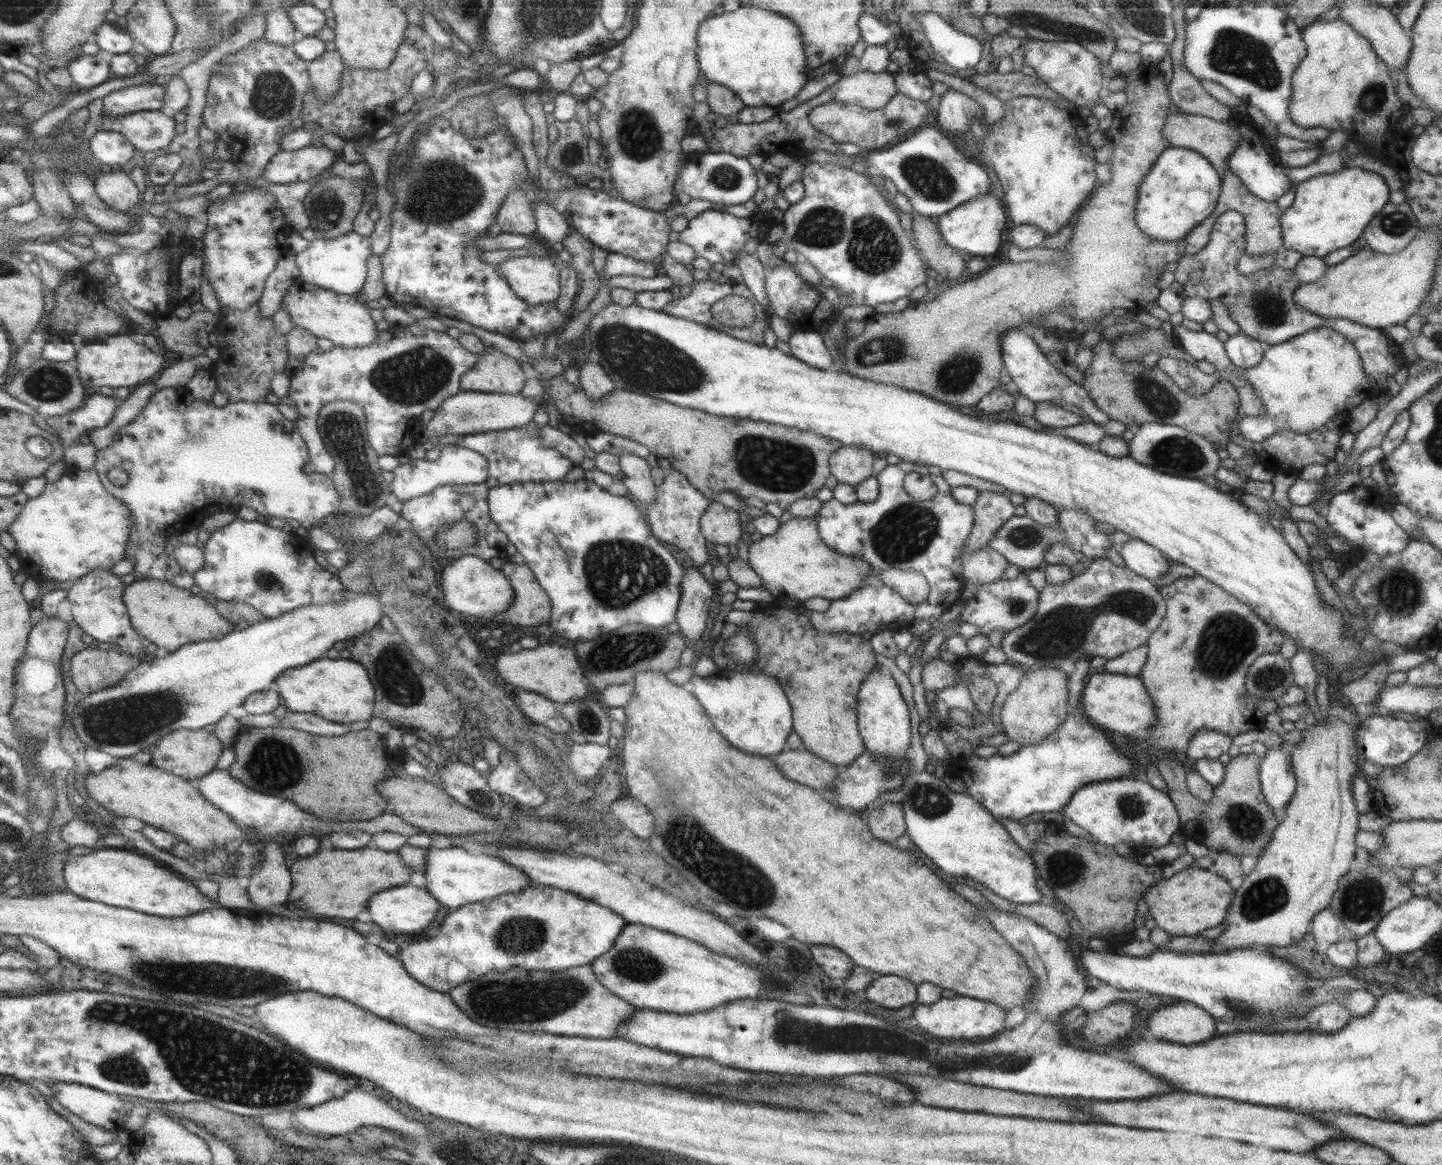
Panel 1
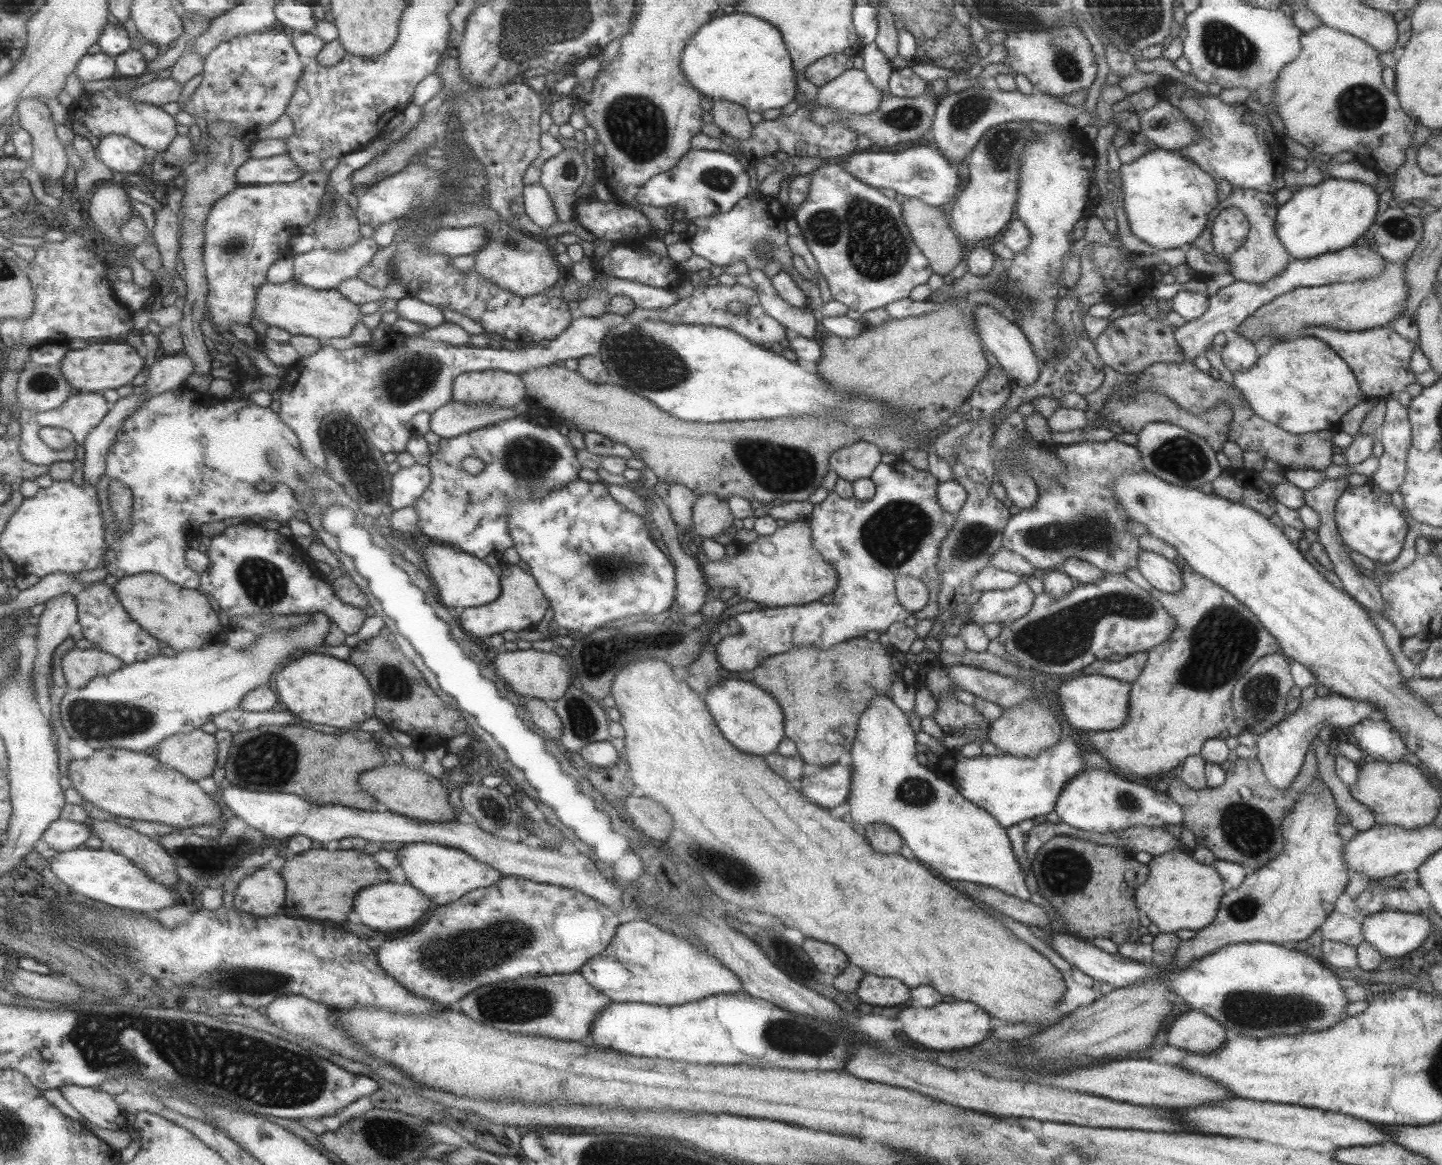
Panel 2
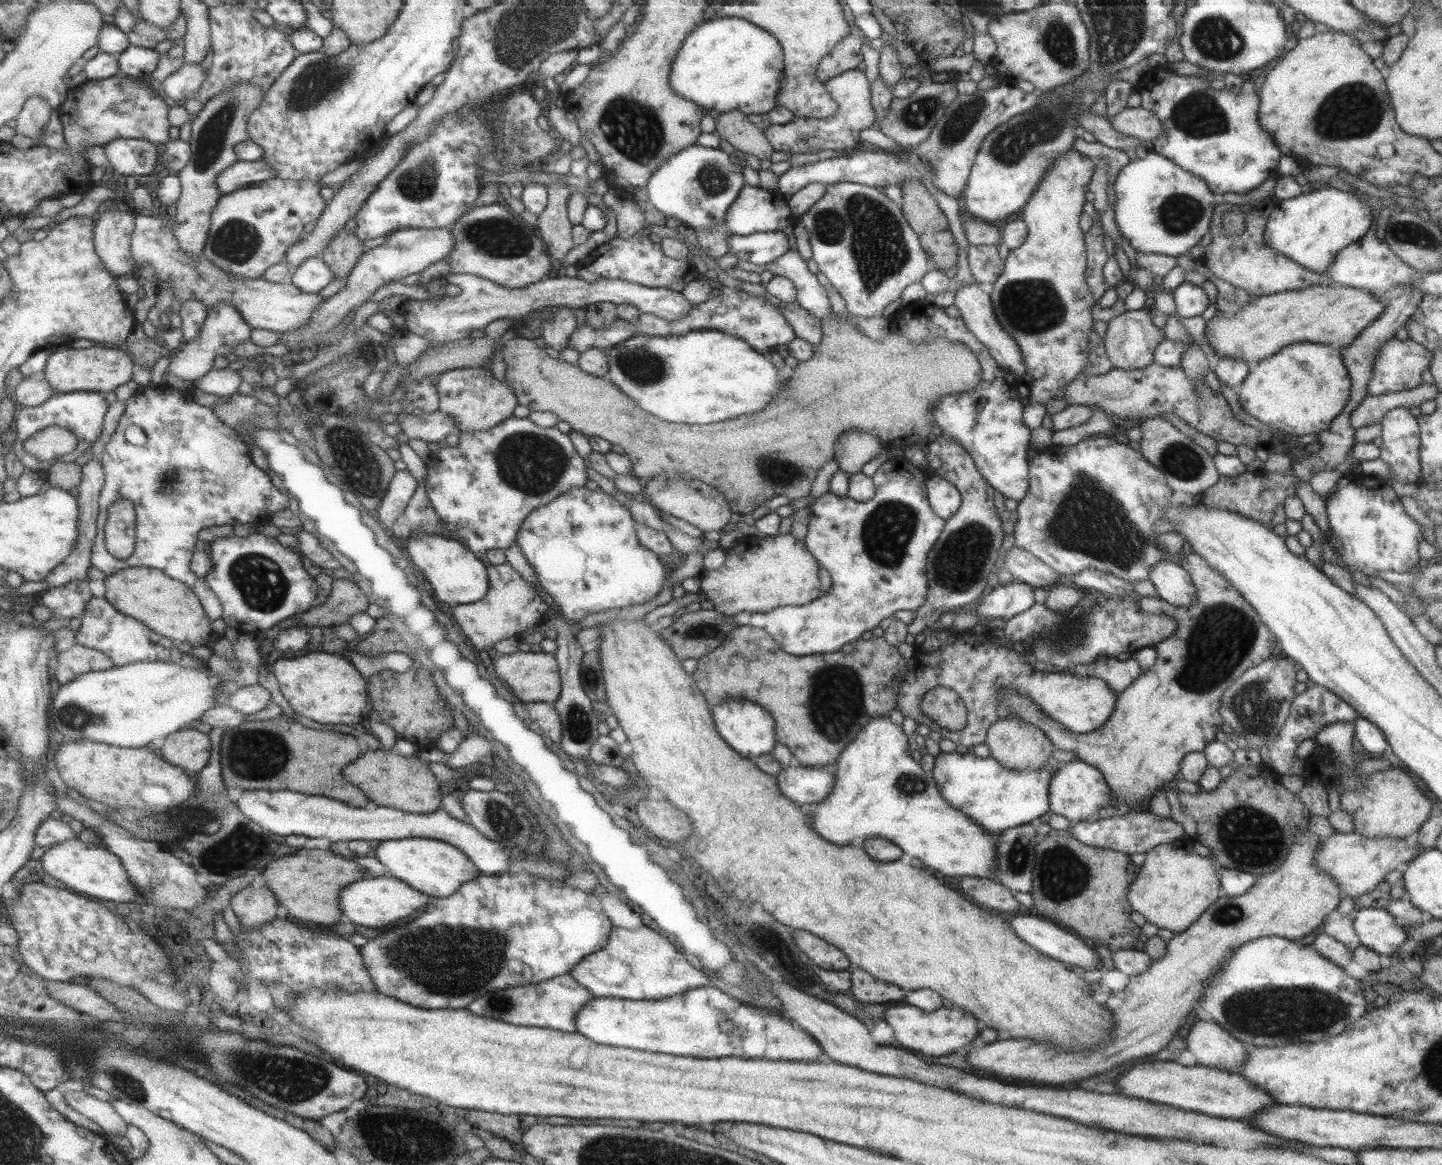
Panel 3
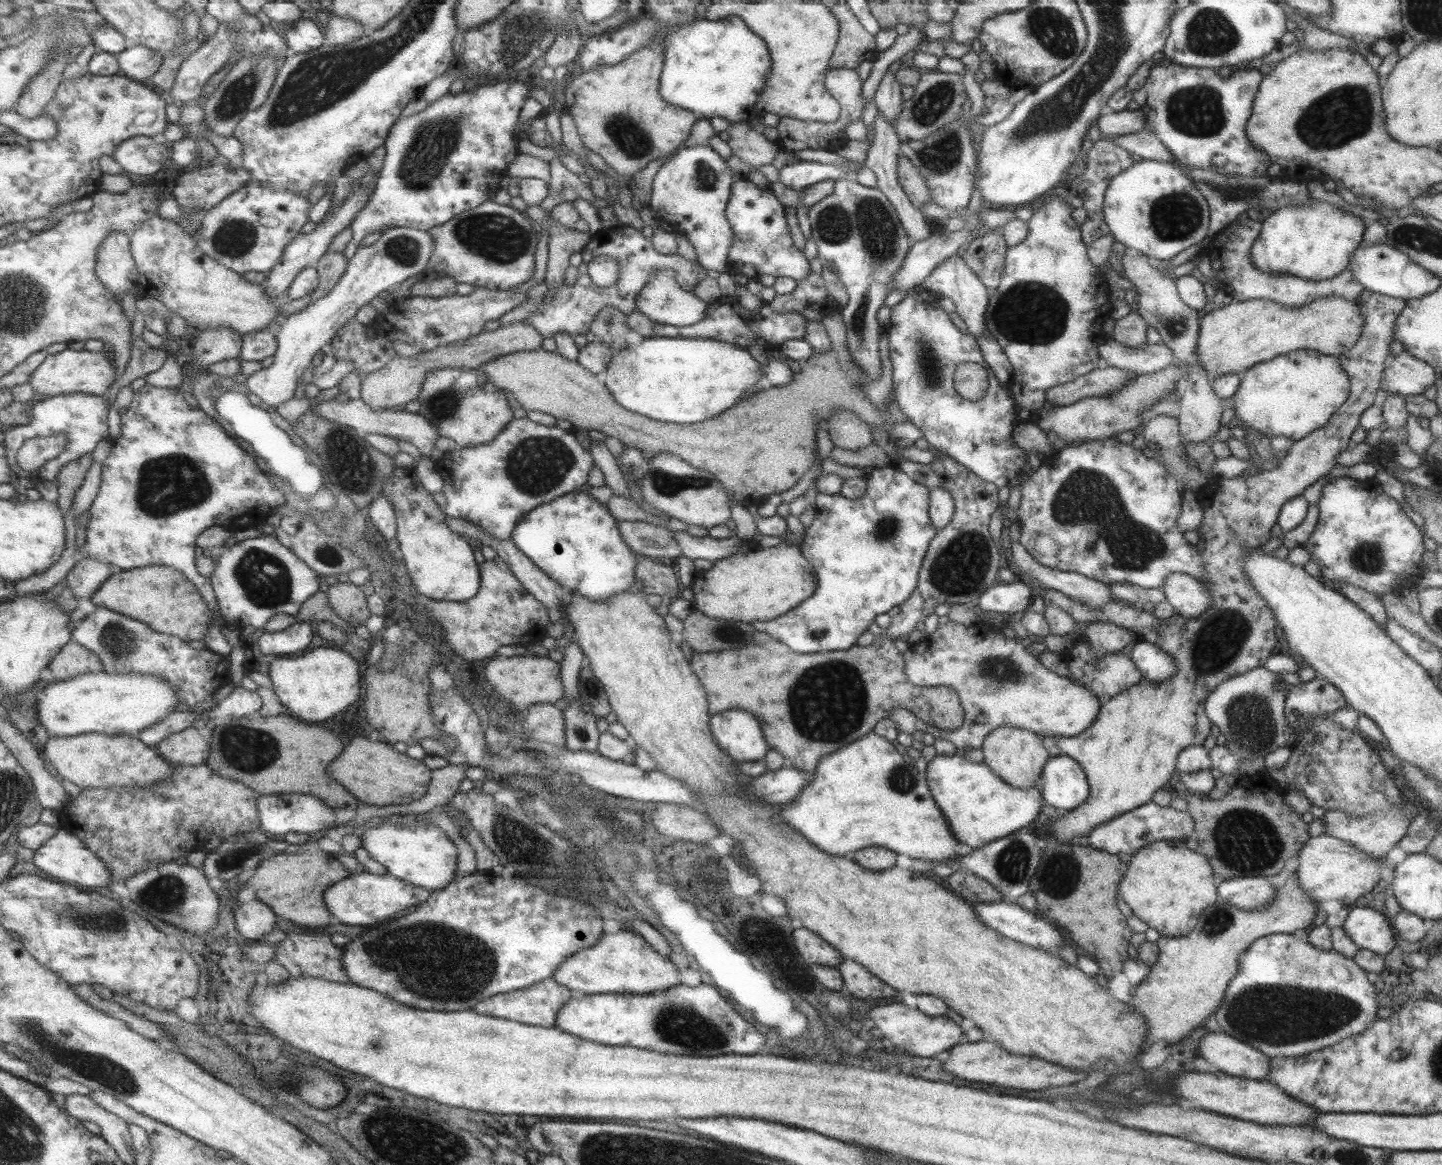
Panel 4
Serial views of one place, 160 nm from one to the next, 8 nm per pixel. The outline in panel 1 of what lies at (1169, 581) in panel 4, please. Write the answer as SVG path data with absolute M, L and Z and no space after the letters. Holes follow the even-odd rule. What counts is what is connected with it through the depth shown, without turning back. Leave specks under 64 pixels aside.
M1130 537L1127 542L1118 546L1117 551L1127 569L1147 580L1154 581L1169 572L1171 565L1169 560L1153 546L1149 546L1141 540Z

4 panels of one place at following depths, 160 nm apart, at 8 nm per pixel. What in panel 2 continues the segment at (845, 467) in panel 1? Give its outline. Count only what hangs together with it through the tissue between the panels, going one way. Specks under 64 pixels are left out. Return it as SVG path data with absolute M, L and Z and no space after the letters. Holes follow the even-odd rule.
M865 439L835 449L828 460L828 468L834 470L839 478L852 483L857 478L871 474L879 462L882 452L877 445Z

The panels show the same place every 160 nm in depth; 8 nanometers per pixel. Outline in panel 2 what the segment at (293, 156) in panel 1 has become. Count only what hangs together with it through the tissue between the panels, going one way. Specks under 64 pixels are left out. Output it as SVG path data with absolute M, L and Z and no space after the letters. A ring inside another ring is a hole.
M285 153L271 158L251 157L239 167L237 180L241 185L292 183L303 177L305 172Z

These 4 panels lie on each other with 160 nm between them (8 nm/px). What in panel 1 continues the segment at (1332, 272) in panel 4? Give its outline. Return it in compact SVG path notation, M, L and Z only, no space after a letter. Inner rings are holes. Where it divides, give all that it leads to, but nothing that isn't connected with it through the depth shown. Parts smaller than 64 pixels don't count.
M1342 167L1337 172L1322 173L1295 184L1294 199L1279 217L1283 249L1296 250L1302 256L1323 257L1335 249L1355 246L1359 234L1383 208L1388 196L1389 189L1383 177L1359 167Z

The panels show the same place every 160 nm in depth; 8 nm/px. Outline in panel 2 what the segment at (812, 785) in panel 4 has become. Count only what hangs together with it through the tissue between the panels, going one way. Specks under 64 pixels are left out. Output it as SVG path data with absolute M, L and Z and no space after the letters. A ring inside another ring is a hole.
M889 695L876 696L858 720L855 740L845 762L851 770L851 784L846 796L849 814L846 818L859 826L886 824L908 846L914 859L953 881L981 884L1002 890L1011 896L1029 901L1025 886L1025 873L1013 856L1006 829L1001 828L985 810L963 798L955 787L938 778L916 760L915 735L907 722L907 714L898 709Z

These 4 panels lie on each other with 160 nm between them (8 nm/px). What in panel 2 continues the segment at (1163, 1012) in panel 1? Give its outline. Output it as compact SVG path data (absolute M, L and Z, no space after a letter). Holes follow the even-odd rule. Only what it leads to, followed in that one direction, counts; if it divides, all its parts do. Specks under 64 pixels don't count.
M1191 1008L1175 1018L1167 1030L1166 1044L1195 1054L1219 1050L1229 1034L1216 1020Z

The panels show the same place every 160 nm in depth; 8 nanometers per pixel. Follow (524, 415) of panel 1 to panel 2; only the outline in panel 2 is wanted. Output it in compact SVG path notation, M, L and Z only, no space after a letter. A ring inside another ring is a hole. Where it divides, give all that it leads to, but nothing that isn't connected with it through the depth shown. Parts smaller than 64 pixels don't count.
M451 400L430 415L428 426L429 430L440 438L453 438L461 433L514 416L513 409L489 407L489 405L467 405L467 403Z

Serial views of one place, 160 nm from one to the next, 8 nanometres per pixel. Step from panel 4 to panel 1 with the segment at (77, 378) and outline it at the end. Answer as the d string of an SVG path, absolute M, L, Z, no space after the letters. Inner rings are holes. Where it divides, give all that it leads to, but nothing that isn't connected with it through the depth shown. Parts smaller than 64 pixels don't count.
M109 336L102 342L89 344L79 349L75 363L78 367L80 379L87 387L100 386L117 388L132 387L157 379L165 370L163 350L153 352L147 348L138 337L134 336Z

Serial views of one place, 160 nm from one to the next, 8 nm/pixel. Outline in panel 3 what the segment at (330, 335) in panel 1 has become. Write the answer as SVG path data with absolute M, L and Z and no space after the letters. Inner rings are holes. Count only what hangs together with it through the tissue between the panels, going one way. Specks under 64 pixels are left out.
M136 214L136 230L132 238L132 253L136 265L150 265L155 270L160 285L171 283L176 299L183 305L191 299L205 304L209 312L221 303L233 305L252 328L261 328L275 332L293 333L311 324L310 318L317 308L327 302L318 293L305 293L295 284L285 285L263 278L249 279L225 272L209 257L192 255L181 248L179 239L161 217Z

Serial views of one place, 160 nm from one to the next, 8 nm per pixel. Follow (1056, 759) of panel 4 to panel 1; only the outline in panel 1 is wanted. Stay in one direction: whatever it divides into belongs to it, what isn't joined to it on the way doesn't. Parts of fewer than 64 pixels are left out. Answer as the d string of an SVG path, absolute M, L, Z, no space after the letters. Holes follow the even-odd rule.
M1131 777L1101 780L1077 788L1060 813L1101 844L1112 848L1114 844L1127 842L1135 854L1141 855L1150 846L1169 843L1171 834L1180 828L1177 810L1167 793L1153 788L1145 780Z

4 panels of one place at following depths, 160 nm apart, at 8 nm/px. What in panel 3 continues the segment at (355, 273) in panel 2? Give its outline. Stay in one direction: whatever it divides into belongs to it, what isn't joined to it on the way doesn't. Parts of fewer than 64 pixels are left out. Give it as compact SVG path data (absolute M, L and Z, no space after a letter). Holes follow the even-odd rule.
M319 255L309 258L295 271L293 284L305 293L319 293L335 280L335 273Z

